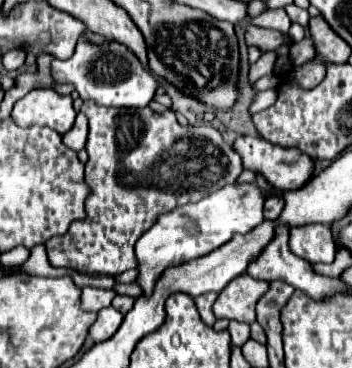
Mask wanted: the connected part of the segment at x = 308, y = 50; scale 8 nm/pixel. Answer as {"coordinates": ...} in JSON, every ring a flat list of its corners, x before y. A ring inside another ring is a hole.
{"coordinates":[[303,38,301,42,297,42,297,44,291,46,291,58,293,58,293,62,297,66,303,64,303,62,307,62,307,60,311,60,313,56,315,56,315,50,313,50,311,38]]}

